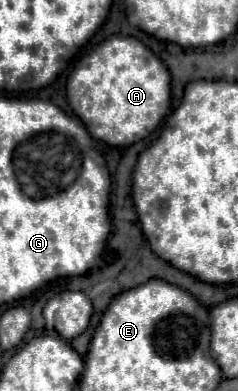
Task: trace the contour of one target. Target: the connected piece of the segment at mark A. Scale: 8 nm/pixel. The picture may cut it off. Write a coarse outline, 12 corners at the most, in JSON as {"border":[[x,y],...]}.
{"border":[[114,35],[76,63],[68,103],[116,147],[170,105],[166,65]]}

